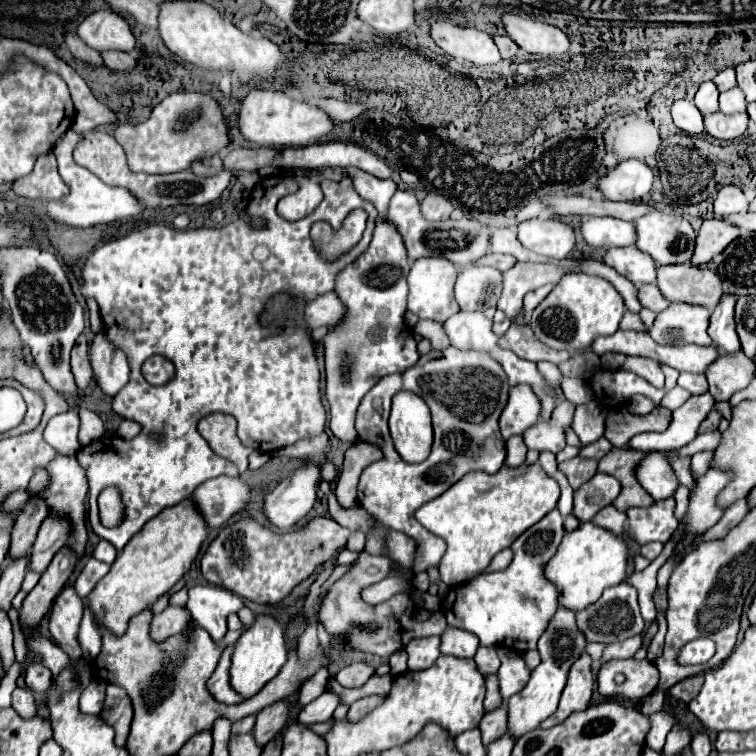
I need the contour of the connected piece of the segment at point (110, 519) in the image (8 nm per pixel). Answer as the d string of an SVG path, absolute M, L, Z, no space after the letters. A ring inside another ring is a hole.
M106 488L98 498L98 506L100 520L104 526L111 528L118 524L118 520L122 520L122 500L116 488Z

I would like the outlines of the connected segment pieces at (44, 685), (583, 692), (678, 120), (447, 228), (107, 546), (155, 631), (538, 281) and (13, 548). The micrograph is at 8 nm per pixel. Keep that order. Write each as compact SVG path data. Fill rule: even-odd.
M32 664L32 666L28 666L24 680L30 690L44 694L52 684L52 672L42 664Z
M582 654L572 664L572 668L568 672L566 688L564 688L560 704L558 704L558 710L540 724L542 728L556 726L556 724L564 722L572 712L588 708L590 698L592 698L592 690L594 690L594 674L590 670L590 664L592 664L592 660L588 654Z
M688 100L674 102L672 104L672 120L686 134L702 134L704 132L702 114L694 106L694 102L688 102Z
M398 190L390 202L390 218L398 224L398 230L404 236L404 244L410 256L410 262L424 258L424 256L442 256L454 264L474 264L482 256L488 254L490 248L490 234L488 226L482 226L472 220L444 220L444 222L430 222L422 216L420 204L410 190Z
M100 540L100 544L94 548L94 558L96 560L102 560L106 564L112 564L114 558L116 558L116 548L108 542L108 540Z
M168 606L162 614L154 616L150 622L150 636L154 642L164 642L166 638L182 632L190 620L190 612L184 606Z
M518 262L514 268L504 272L504 290L498 300L498 308L506 312L508 318L522 310L522 298L526 292L536 290L544 284L556 284L568 270L556 264L538 262Z
M32 500L16 518L16 524L12 528L10 536L10 558L26 558L30 554L30 548L36 540L36 532L46 518L46 504L42 500Z

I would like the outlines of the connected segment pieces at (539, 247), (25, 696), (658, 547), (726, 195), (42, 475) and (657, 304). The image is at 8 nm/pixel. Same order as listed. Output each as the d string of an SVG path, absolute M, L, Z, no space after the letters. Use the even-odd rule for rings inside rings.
M532 218L522 222L518 226L518 240L528 250L552 260L564 260L576 244L574 228L556 218Z
M16 688L16 690L12 692L12 708L14 708L22 718L34 716L34 714L36 714L36 702L34 702L32 692L26 690L26 688Z
M650 542L650 544L644 544L644 546L642 546L640 554L652 562L654 558L658 558L658 554L662 552L662 548L664 548L662 542Z
M738 186L720 188L720 192L714 200L716 216L728 216L728 214L734 214L734 212L744 212L746 208L748 208L748 200Z
M36 468L34 476L30 478L28 490L30 490L32 494L40 494L42 490L46 490L46 484L48 484L48 472L42 470L42 468Z
M644 284L638 288L638 302L644 306L644 308L650 308L654 312L662 312L668 308L668 300L658 292L658 286L654 284Z

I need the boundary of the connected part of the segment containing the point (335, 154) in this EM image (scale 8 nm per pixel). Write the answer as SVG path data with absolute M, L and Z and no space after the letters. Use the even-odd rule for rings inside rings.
M334 141L312 144L306 148L284 148L278 162L280 166L294 166L294 168L306 168L306 170L356 166L378 178L392 176L392 168L384 160L380 160L370 150L352 142Z

